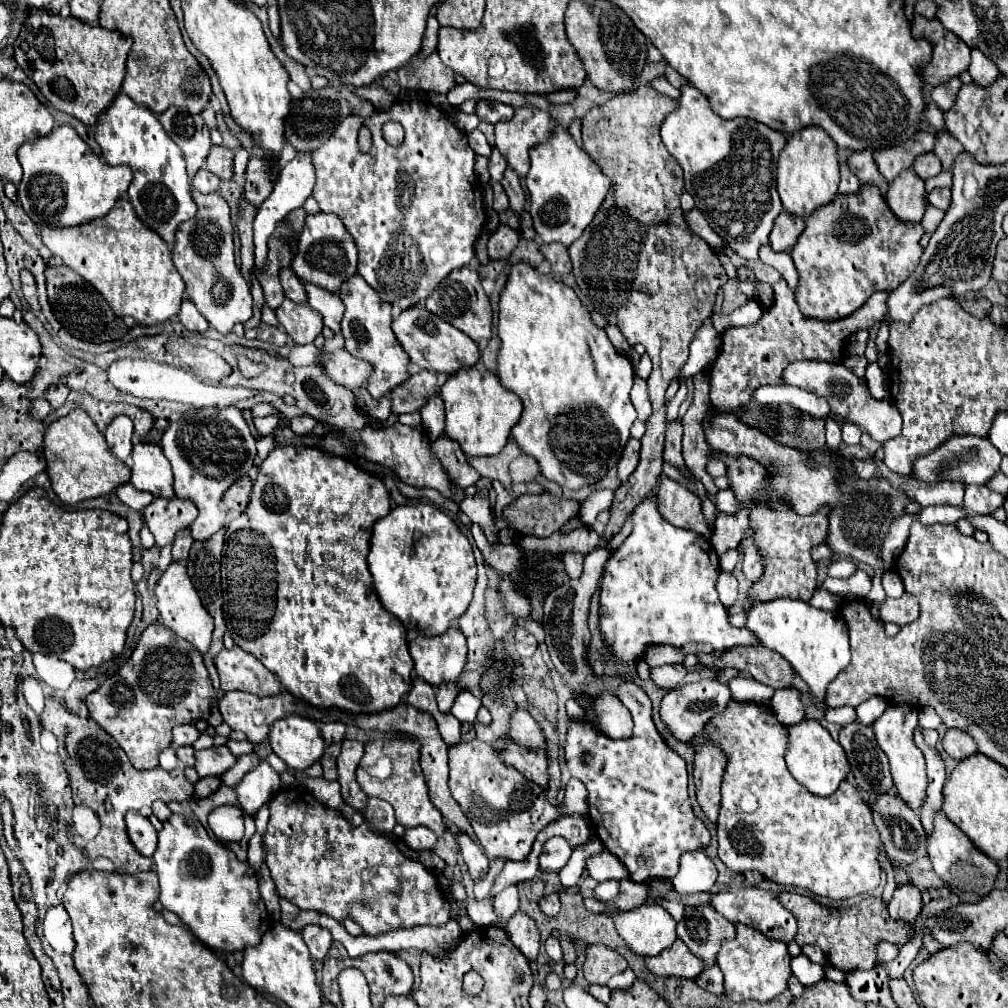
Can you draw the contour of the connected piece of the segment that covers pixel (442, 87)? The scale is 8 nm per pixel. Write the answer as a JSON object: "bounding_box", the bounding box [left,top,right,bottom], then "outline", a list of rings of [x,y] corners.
{"bounding_box":[397,52,455,94],"outline":[[[437,52],[429,54],[427,58],[419,60],[413,58],[407,66],[401,66],[397,70],[399,84],[407,90],[423,90],[423,92],[439,92],[447,94],[455,82],[453,82],[453,70],[445,66]]]}

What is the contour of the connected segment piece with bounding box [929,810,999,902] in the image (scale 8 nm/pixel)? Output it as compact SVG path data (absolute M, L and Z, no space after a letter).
M939 810L933 820L933 832L929 836L929 858L941 880L963 902L979 902L981 898L985 898L985 894L993 890L993 882L999 872L997 864L991 858L985 858L985 854L981 854L979 850L975 850L969 838L965 838L965 834L961 834L961 830L957 830L957 826L953 826L949 818L945 818L943 810Z

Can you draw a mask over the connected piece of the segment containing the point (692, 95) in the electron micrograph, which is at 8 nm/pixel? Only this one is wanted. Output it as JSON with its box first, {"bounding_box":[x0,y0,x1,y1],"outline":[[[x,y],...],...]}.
{"bounding_box":[661,86,787,260],"outline":[[[683,86],[679,108],[661,124],[661,138],[683,170],[685,190],[695,198],[695,206],[721,236],[725,248],[745,260],[759,260],[759,248],[769,242],[773,222],[783,210],[775,186],[775,166],[787,142],[785,132],[749,118],[723,120],[713,114],[705,94]]]}

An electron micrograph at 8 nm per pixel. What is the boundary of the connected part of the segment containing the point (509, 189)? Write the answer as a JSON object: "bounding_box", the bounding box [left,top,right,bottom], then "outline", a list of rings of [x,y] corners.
{"bounding_box":[501,166,525,212],"outline":[[[507,166],[505,174],[503,174],[501,184],[503,184],[503,188],[505,188],[507,196],[509,196],[511,208],[513,208],[513,210],[517,210],[517,212],[521,212],[521,210],[523,210],[523,206],[525,206],[525,192],[523,192],[523,188],[521,188],[521,182],[519,182],[517,172],[515,172],[513,168],[509,168],[509,166]]]}

